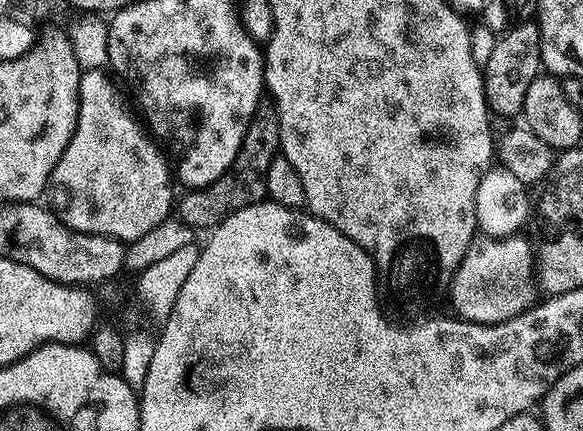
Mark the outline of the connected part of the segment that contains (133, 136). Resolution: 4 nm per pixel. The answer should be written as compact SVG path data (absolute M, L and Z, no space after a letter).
M88 69L83 72L78 88L76 131L64 155L60 155L60 163L56 163L50 176L48 205L70 229L114 237L123 243L131 243L130 241L138 241L141 237L148 236L169 213L172 213L176 193L174 197L174 189L170 186L172 169L171 166L170 169L166 166L167 158L163 150L156 144L155 138L143 128L139 118L130 114L130 109L122 98L123 90L118 90L113 80L115 81L115 78L106 69Z

